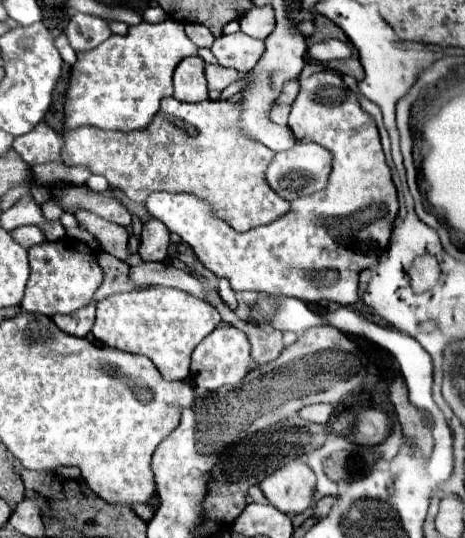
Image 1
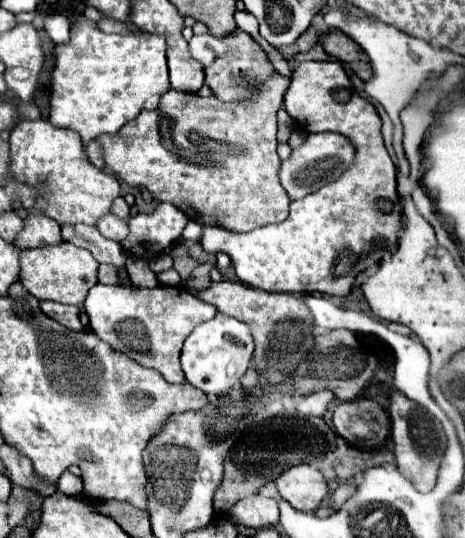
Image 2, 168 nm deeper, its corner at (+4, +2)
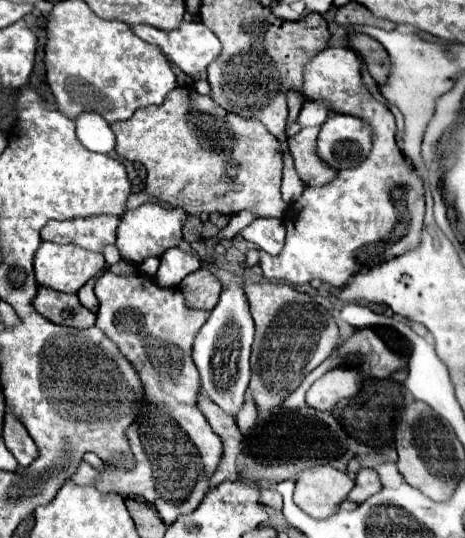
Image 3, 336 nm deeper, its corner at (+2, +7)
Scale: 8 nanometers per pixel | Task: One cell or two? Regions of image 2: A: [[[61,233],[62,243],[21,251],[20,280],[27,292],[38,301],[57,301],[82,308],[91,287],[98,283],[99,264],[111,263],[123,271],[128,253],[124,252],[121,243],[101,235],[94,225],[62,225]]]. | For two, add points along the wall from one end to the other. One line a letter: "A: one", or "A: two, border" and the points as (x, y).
A: two, border (64, 241), (84, 248), (99, 263)

